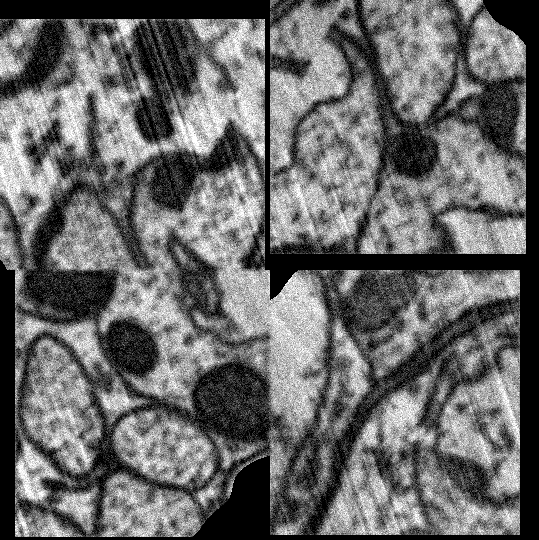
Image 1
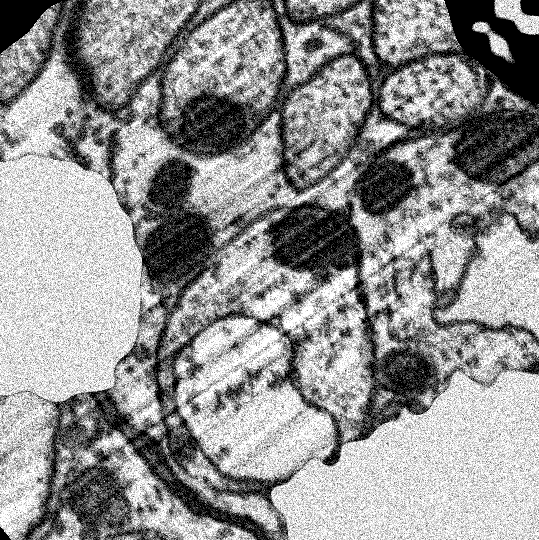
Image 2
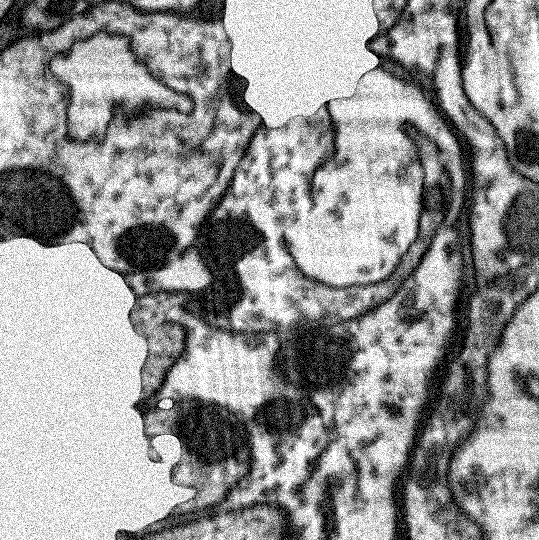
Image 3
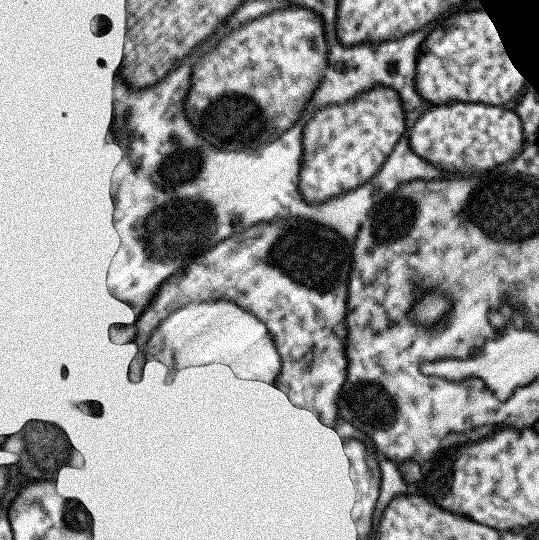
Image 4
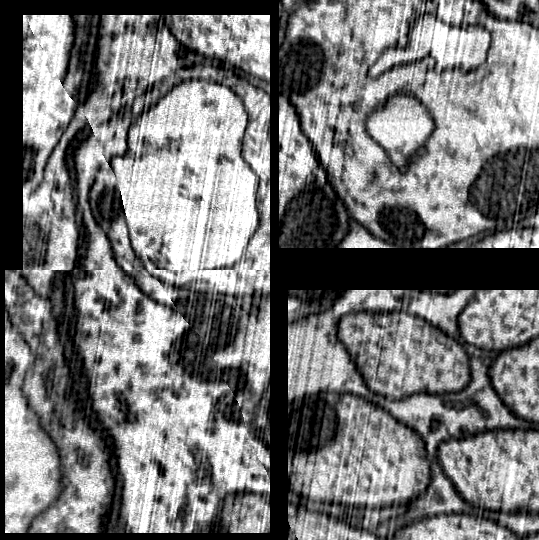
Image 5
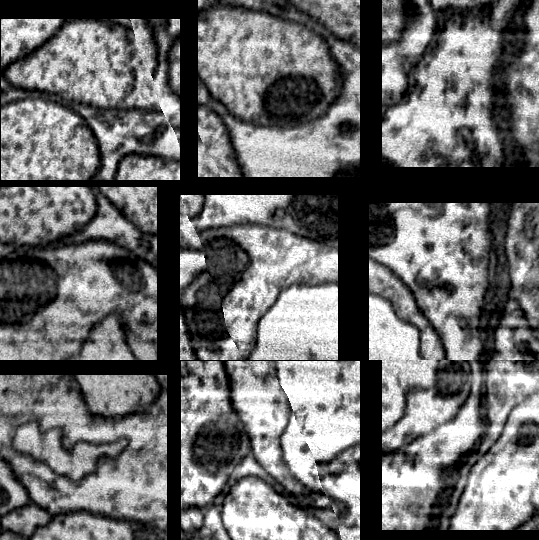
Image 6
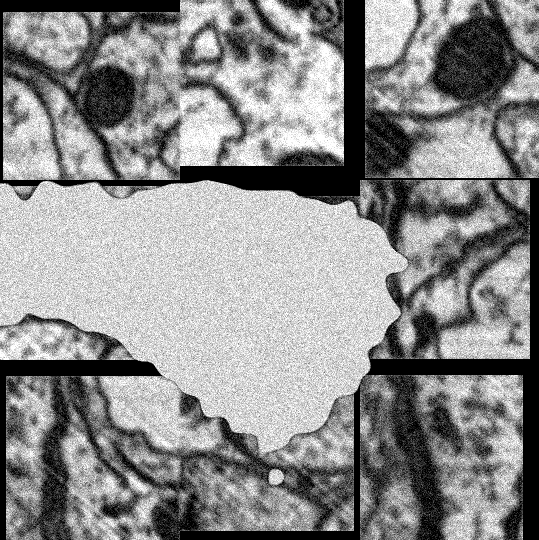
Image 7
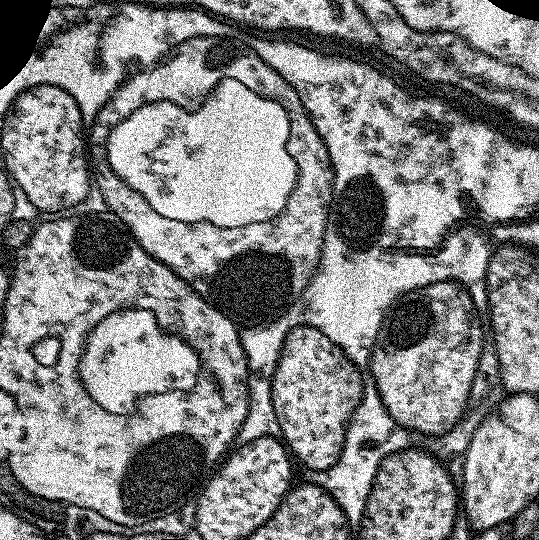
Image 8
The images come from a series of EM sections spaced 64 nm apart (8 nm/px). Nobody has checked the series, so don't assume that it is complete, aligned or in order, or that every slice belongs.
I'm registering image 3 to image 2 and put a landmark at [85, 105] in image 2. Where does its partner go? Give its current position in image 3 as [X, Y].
[287, 529]

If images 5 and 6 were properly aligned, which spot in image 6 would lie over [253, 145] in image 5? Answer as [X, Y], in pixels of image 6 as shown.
[282, 415]

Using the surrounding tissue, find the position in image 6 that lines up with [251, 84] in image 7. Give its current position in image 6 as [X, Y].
[51, 412]

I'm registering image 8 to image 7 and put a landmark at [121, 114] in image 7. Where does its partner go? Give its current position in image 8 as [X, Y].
[114, 264]

